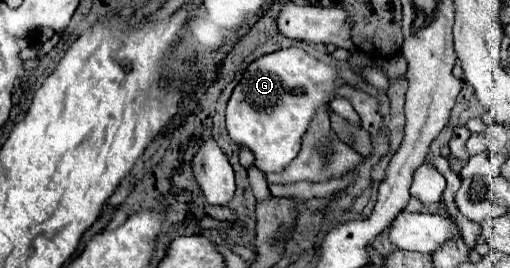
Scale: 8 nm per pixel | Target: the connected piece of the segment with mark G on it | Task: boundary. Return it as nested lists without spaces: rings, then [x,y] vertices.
[[[284,48],[272,54],[266,54],[258,60],[254,60],[242,80],[238,82],[238,86],[234,88],[228,106],[226,106],[226,128],[230,138],[236,144],[242,144],[246,148],[250,148],[256,156],[256,166],[262,172],[280,172],[288,162],[292,162],[298,152],[300,152],[300,142],[304,132],[308,130],[308,124],[316,112],[318,106],[322,106],[324,102],[330,102],[330,92],[336,88],[336,80],[338,80],[338,72],[336,66],[328,66],[316,58],[312,58],[310,54],[306,54],[300,48]]]

